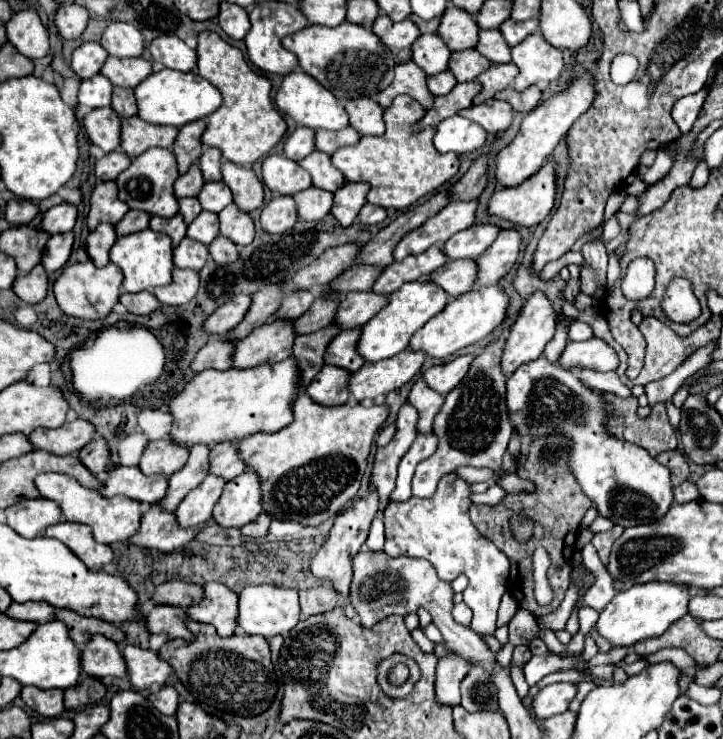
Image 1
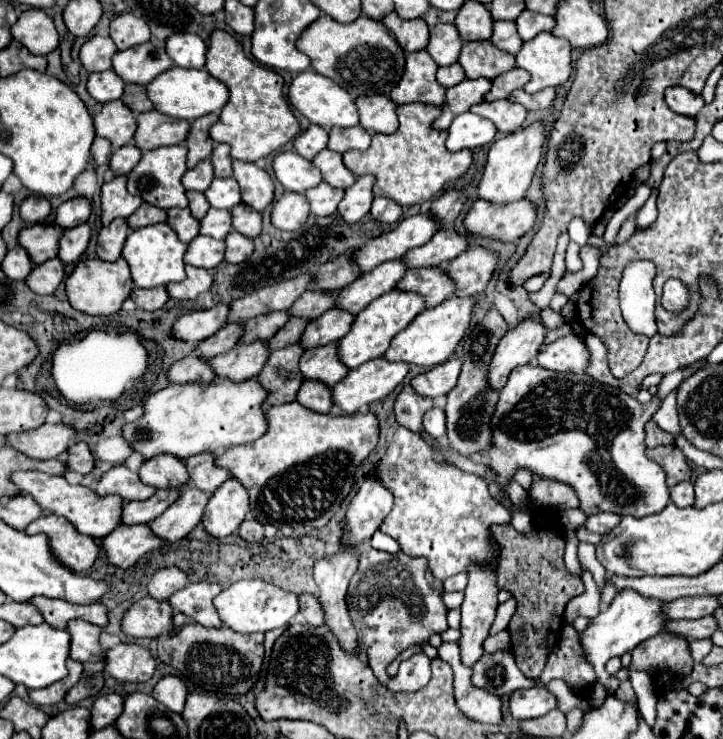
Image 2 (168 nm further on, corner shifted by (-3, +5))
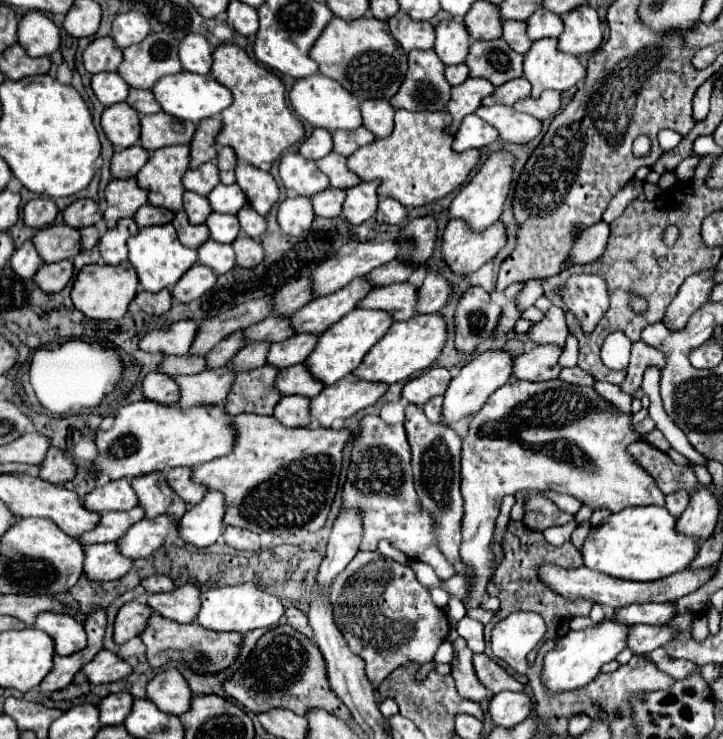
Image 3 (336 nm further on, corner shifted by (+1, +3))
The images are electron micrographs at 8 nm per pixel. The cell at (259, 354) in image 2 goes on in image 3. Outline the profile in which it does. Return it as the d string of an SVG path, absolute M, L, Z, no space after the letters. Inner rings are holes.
M230 365L206 369L196 375L180 375L176 383L180 383L180 407L200 405L200 403L224 403L230 387L234 383L236 371Z

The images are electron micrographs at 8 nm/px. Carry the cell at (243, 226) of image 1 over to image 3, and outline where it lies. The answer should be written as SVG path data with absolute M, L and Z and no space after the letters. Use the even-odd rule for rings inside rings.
M244 205L236 217L240 221L240 231L252 239L258 239L266 229L266 219L258 215L250 205Z

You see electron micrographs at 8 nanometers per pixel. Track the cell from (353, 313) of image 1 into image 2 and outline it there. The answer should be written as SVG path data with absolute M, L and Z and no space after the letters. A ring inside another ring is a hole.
M328 309L324 315L320 315L316 321L310 321L298 341L298 345L308 351L320 345L336 343L340 337L344 337L352 325L356 315L340 309Z

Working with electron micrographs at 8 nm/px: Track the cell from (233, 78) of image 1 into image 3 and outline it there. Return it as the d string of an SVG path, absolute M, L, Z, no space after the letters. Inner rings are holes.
M222 43L212 53L212 75L218 83L232 91L232 105L222 113L222 129L216 135L218 145L232 147L238 161L246 161L254 167L262 163L272 163L282 155L284 149L298 143L304 137L304 127L296 115L288 109L284 101L282 81L266 67L254 63L244 49L232 43Z

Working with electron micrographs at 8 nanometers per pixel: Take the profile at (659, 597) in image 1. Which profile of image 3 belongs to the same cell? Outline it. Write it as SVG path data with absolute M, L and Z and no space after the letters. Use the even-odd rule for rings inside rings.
M606 615L600 623L586 627L582 631L568 631L556 647L546 655L544 659L544 671L542 671L542 683L548 687L550 693L560 693L566 689L576 689L588 685L598 673L600 667L612 659L628 645L628 629L630 625L624 625L612 615Z

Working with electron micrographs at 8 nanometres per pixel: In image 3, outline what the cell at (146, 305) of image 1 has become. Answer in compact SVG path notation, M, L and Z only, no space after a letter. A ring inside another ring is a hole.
M162 289L158 293L150 293L150 291L138 291L136 299L138 307L150 315L164 315L170 305L172 305L172 295L168 289Z

